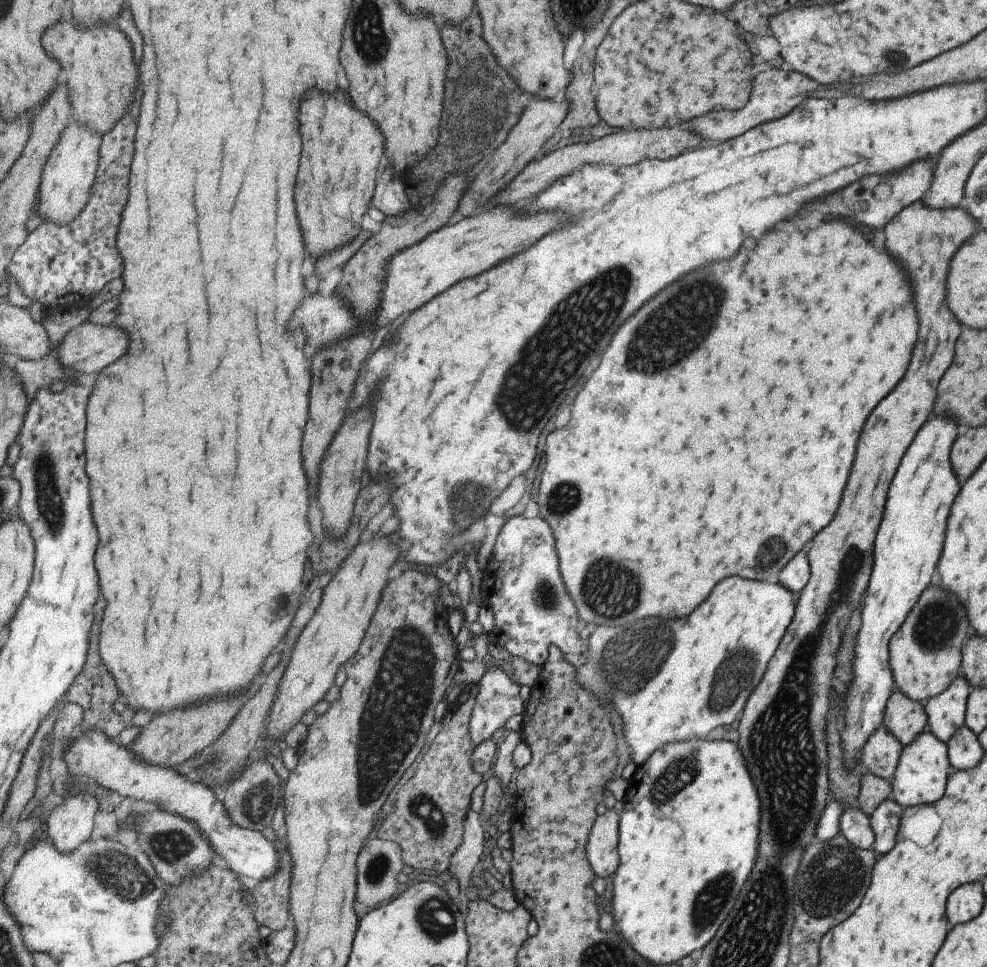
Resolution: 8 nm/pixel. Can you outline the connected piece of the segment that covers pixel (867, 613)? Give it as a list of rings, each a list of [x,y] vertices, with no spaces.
[[[947,415],[927,418],[905,450],[901,464],[897,466],[897,472],[891,480],[883,518],[875,536],[873,568],[867,584],[867,598],[863,600],[861,624],[852,648],[851,672],[845,674],[839,662],[833,668],[833,678],[843,682],[843,688],[847,688],[843,694],[844,724],[838,731],[841,755],[844,756],[844,765],[848,769],[859,763],[860,748],[865,739],[879,727],[885,703],[892,693],[894,680],[889,668],[889,639],[905,620],[905,615],[908,615],[921,590],[931,582],[931,572],[935,570],[941,552],[945,520],[951,502],[959,492],[959,484],[949,466],[949,453],[953,441],[961,431],[962,427]]]

